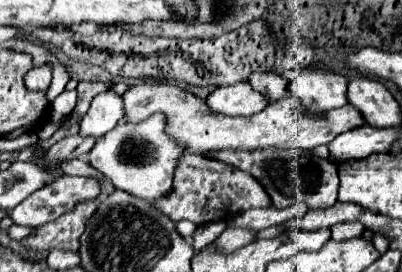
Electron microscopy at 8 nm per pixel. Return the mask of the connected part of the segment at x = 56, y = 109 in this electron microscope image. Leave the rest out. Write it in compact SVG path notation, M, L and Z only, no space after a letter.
M71 90L71 92L63 92L53 104L51 104L51 122L59 122L61 118L69 116L73 112L77 104L77 92Z

